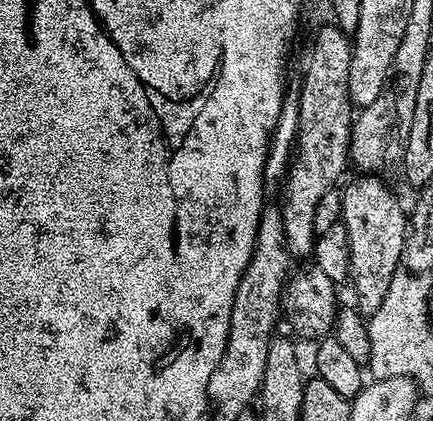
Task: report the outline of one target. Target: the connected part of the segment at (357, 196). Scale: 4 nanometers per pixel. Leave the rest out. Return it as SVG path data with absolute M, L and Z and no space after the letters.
M358 174L347 188L341 189L342 219L345 243L350 253L349 283L354 283L358 295L356 307L363 317L369 318L380 309L389 283L400 268L406 251L408 212L402 209L394 192L378 174Z

